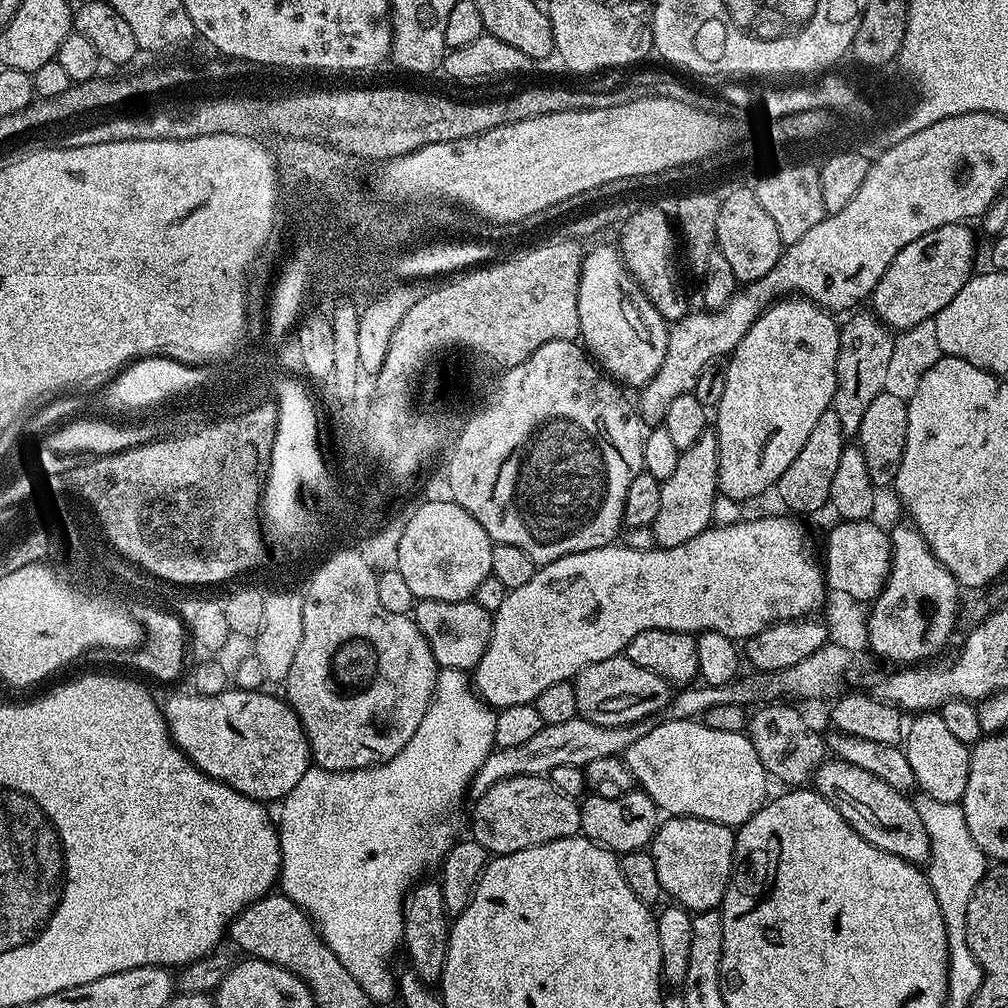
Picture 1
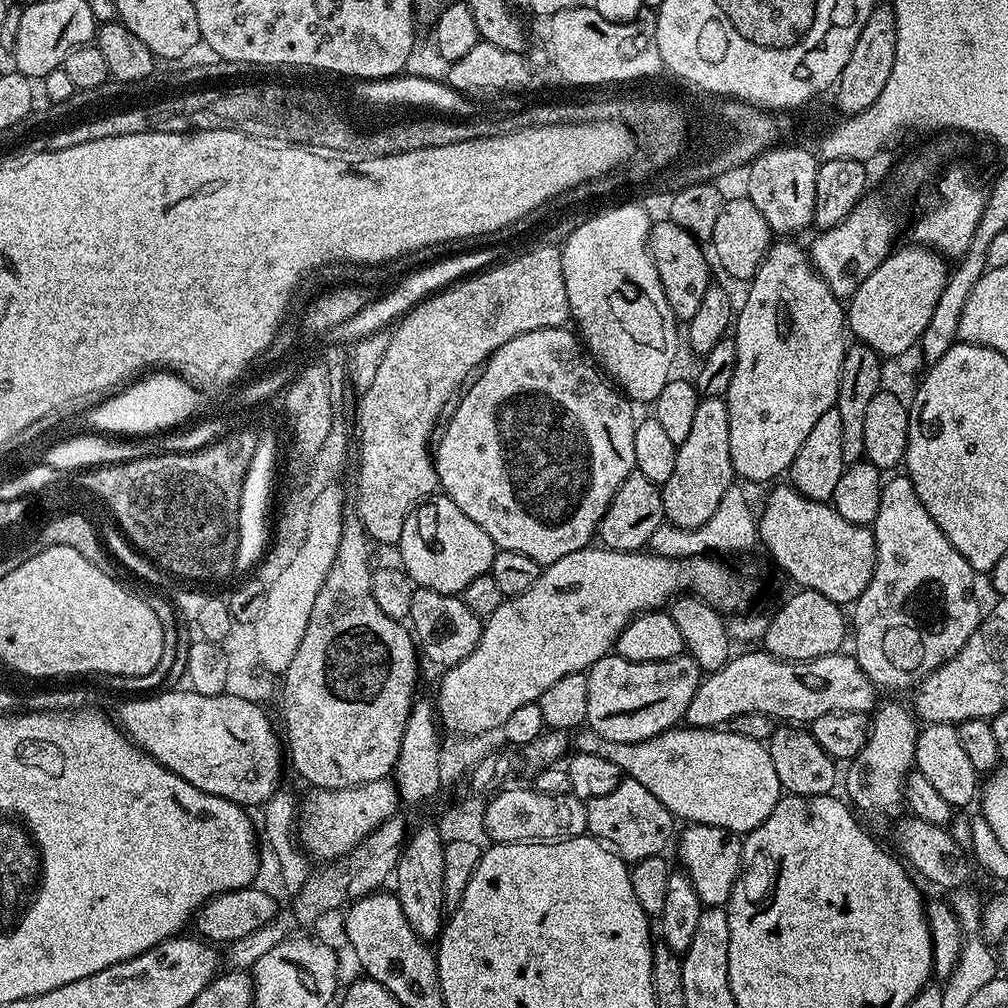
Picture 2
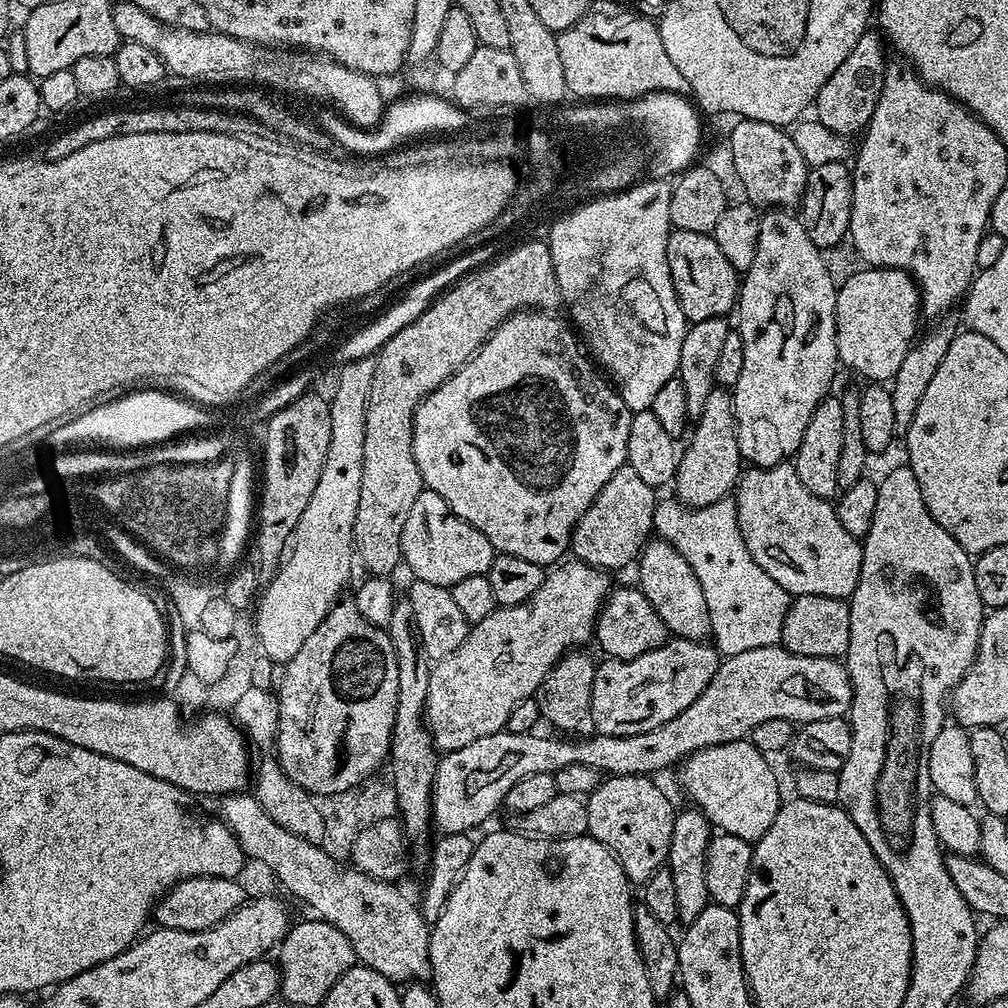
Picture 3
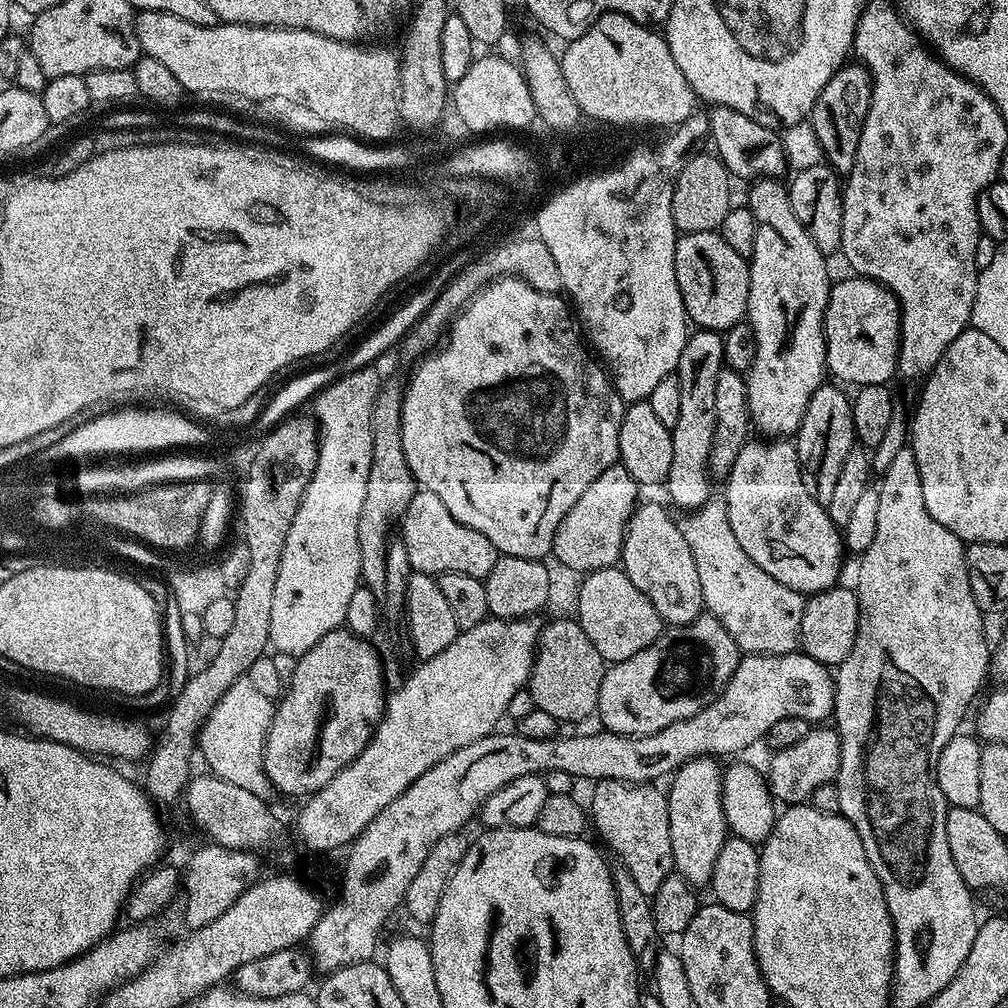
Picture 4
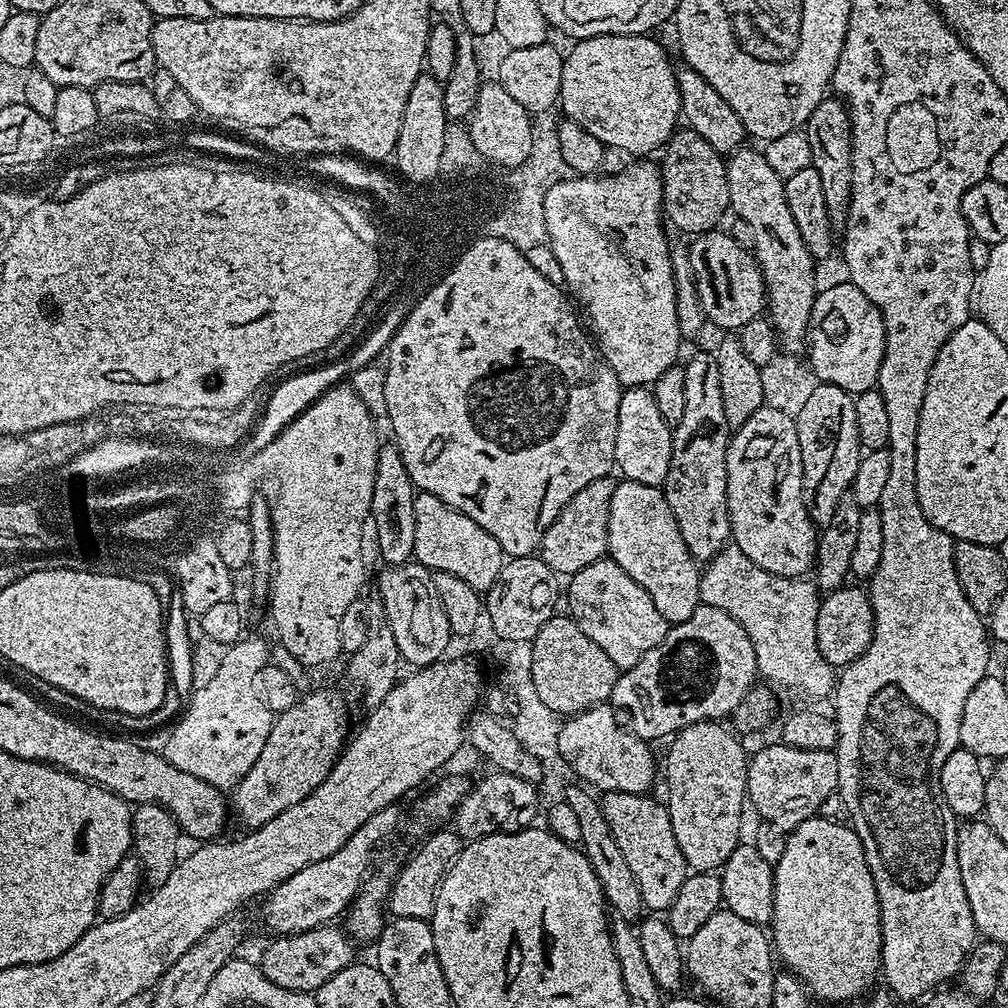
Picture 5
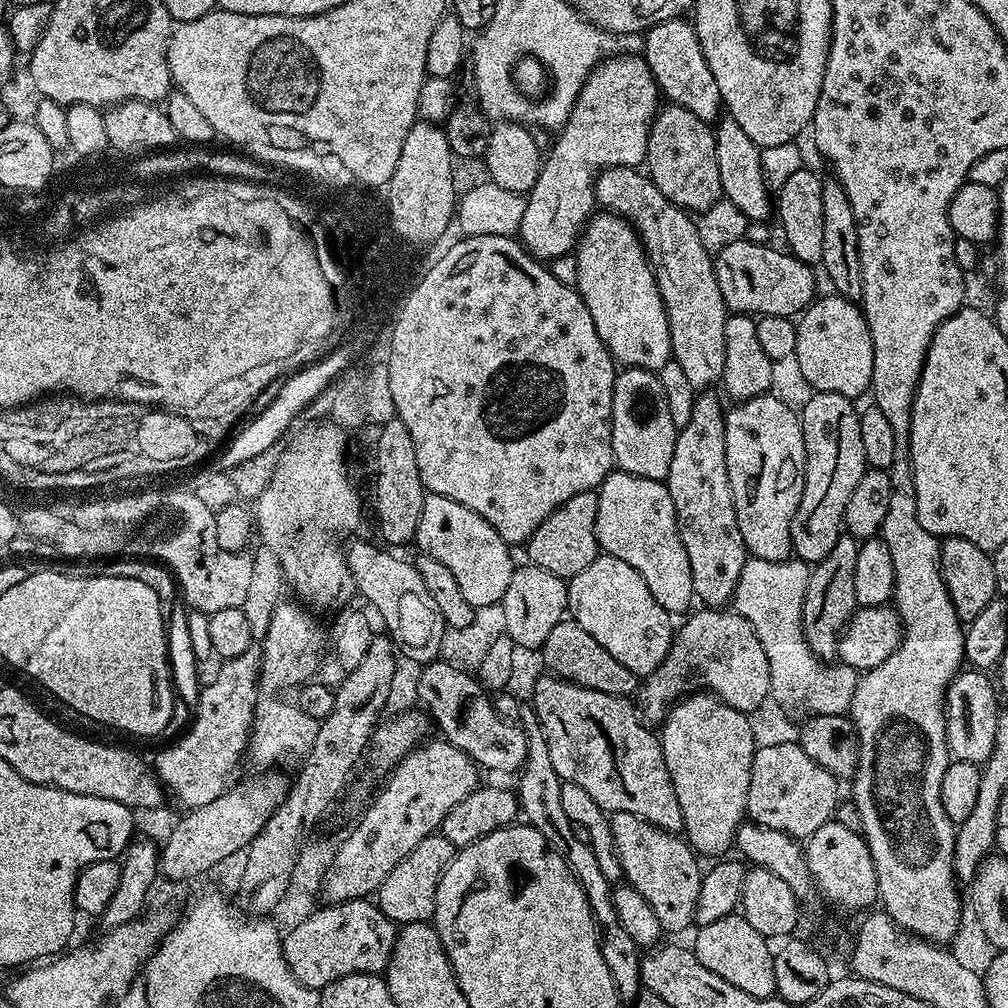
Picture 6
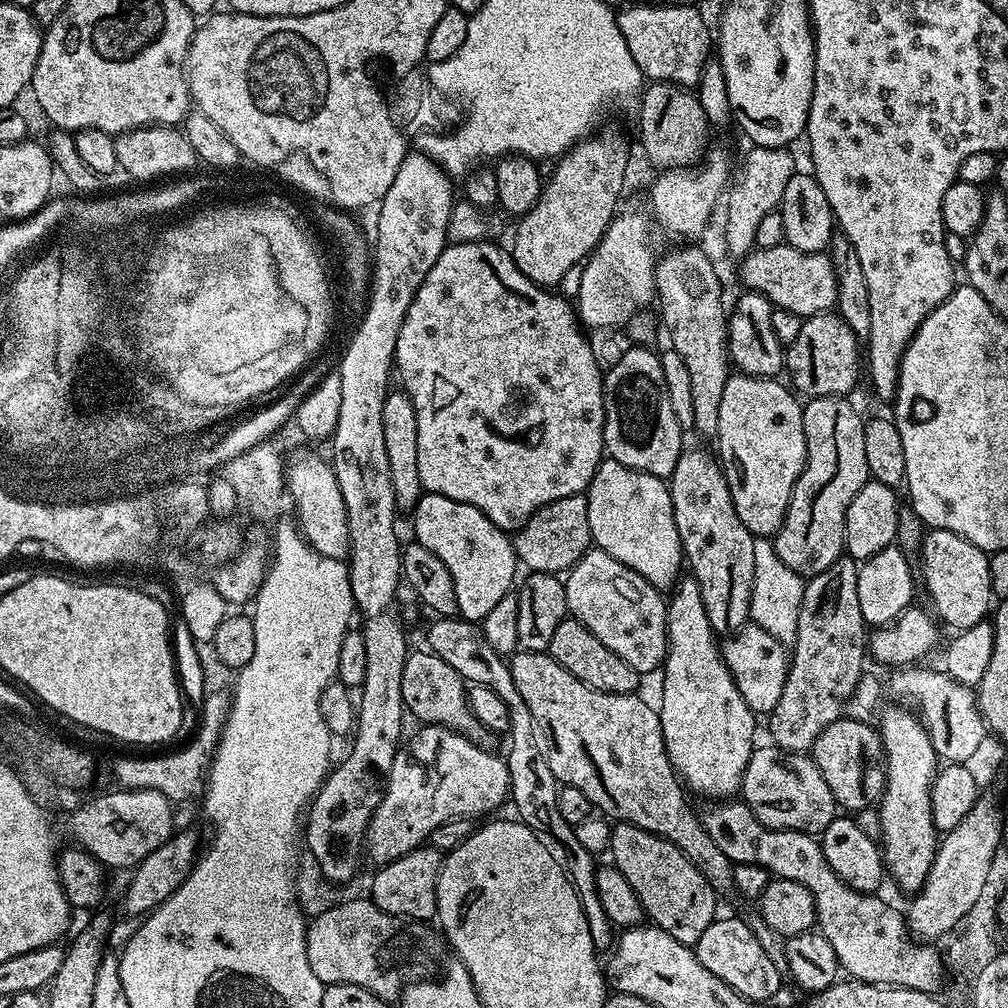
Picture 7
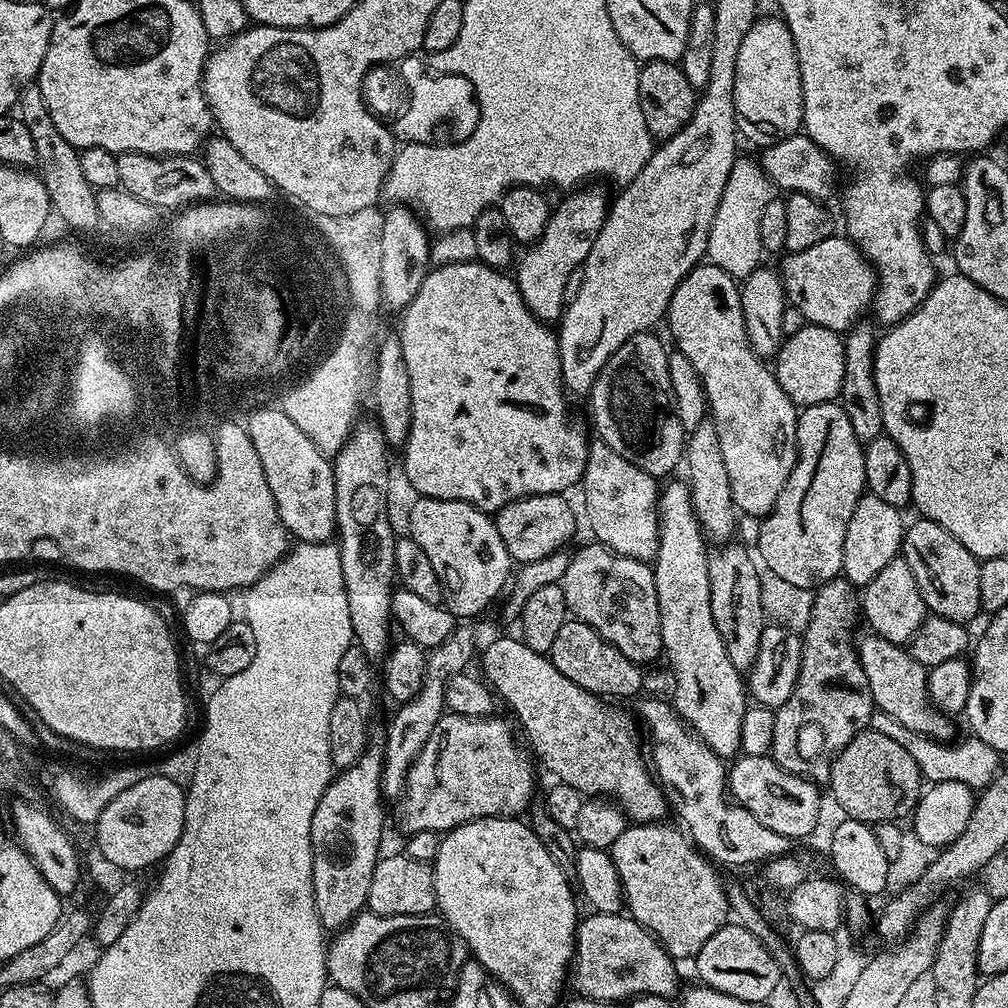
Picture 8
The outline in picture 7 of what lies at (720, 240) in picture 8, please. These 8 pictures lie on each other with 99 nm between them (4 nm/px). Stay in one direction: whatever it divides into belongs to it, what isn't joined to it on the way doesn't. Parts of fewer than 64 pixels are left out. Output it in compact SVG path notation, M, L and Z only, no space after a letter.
M749 147L749 152L744 156L744 165L740 168L740 173L735 173L734 179L731 181L730 187L726 192L726 204L728 200L728 229L724 232L724 244L728 247L728 252L735 258L743 258L749 252L756 248L756 239L754 238L754 230L758 230L758 222L762 222L762 218L766 218L766 214L777 211L780 206L780 199L786 190L786 182L790 182L790 178L798 170L798 164L794 157L788 153L787 147L782 148L757 148Z

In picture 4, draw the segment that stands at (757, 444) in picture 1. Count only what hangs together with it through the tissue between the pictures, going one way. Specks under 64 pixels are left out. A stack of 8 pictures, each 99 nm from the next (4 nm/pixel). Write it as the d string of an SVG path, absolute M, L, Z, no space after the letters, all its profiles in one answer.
M761 178L751 185L748 192L747 207L751 208L756 219L756 237L754 238L754 254L750 257L748 269L750 270L750 298L748 299L747 323L752 325L754 336L758 342L758 354L754 358L752 368L747 372L748 382L748 405L752 411L752 422L757 432L764 438L792 438L795 437L800 428L802 418L806 414L806 406L810 406L810 398L814 398L814 390L818 390L820 385L825 383L826 373L828 372L828 363L826 362L826 338L824 337L824 311L828 305L828 289L830 279L828 280L828 264L825 253L814 246L814 238L806 234L802 222L794 218L794 206L790 206L787 187L776 178Z

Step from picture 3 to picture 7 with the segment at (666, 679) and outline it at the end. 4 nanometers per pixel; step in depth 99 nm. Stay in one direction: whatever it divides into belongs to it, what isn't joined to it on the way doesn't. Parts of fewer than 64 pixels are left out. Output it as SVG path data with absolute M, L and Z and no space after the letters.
M749 622L744 625L741 632L737 632L735 636L723 641L722 655L726 666L732 672L732 681L738 686L742 698L746 698L746 706L750 706L750 710L757 714L771 714L774 706L778 706L778 698L782 698L782 686L786 686L788 681L789 649L780 644L778 638L766 634L766 630L762 630L762 626Z

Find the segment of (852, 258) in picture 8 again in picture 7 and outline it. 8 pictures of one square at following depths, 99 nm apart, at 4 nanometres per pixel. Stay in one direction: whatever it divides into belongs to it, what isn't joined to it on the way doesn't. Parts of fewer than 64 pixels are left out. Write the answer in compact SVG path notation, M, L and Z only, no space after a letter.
M789 244L756 248L739 261L740 280L750 292L760 292L777 308L791 310L805 318L819 312L831 312L836 307L840 282L831 255L824 252L794 250Z

